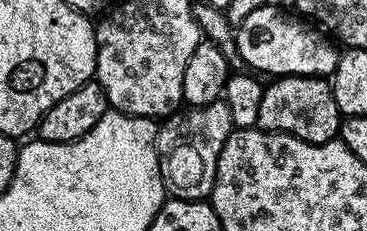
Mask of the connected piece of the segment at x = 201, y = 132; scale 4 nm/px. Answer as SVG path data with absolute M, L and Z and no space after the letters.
M224 101L181 109L168 116L157 128L157 156L166 192L175 199L208 200L215 185L224 142L234 130Z

